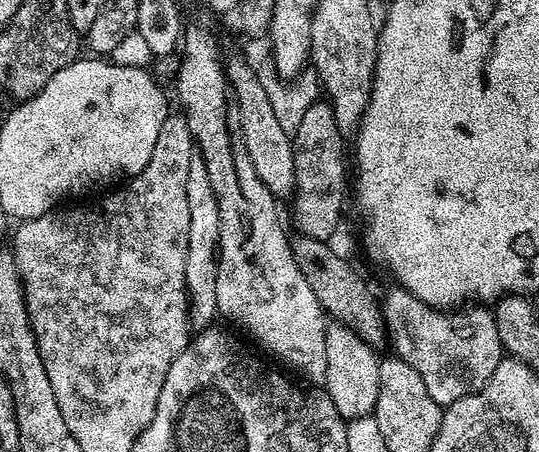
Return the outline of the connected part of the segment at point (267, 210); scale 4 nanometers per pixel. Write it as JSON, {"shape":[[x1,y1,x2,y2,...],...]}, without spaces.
{"shape":[[204,25,185,26,182,35,200,35,200,43,192,43,192,39,182,39,184,60,179,60,174,79,176,95,180,98,179,110,188,122,199,158,210,179,210,189,218,205,220,245,216,269,216,310,221,316,225,315,234,326,249,331,270,354,277,355,284,363,289,363,298,374,313,379,316,382,313,384,323,384,326,377,326,314,317,297,314,297,302,270,295,264,289,232,284,232,280,215,276,212,276,196,272,195,258,178,251,180,252,187,244,188,244,175,240,172,240,163,236,160,235,149,232,148,232,135,228,132,230,88,221,56,216,56,216,39]]}

